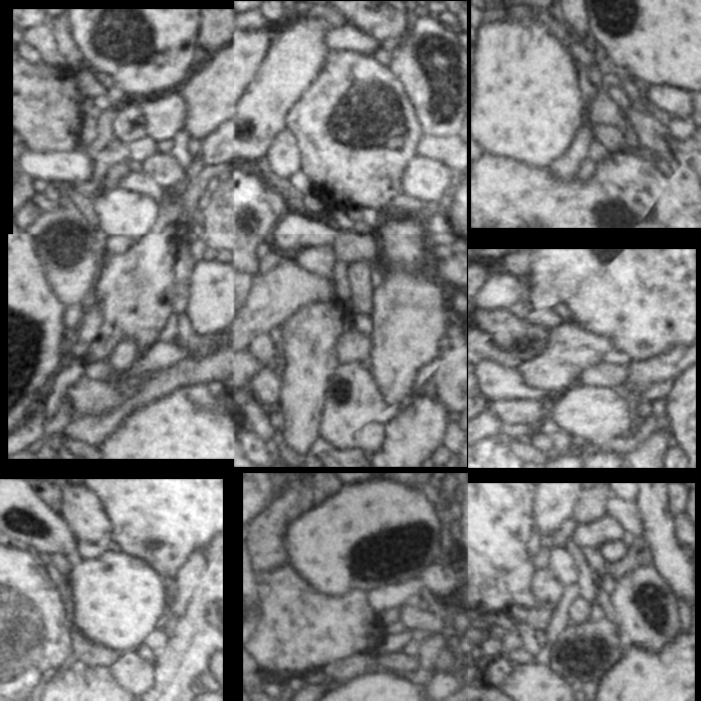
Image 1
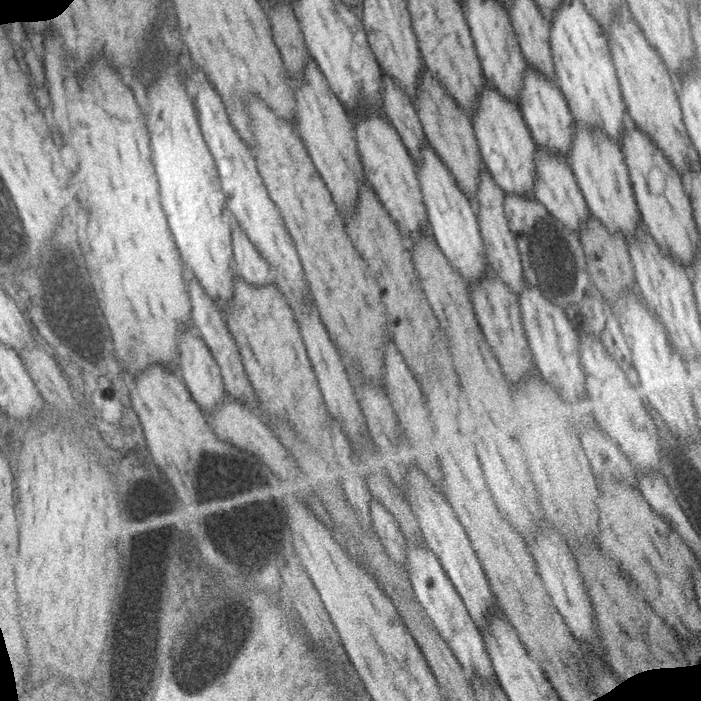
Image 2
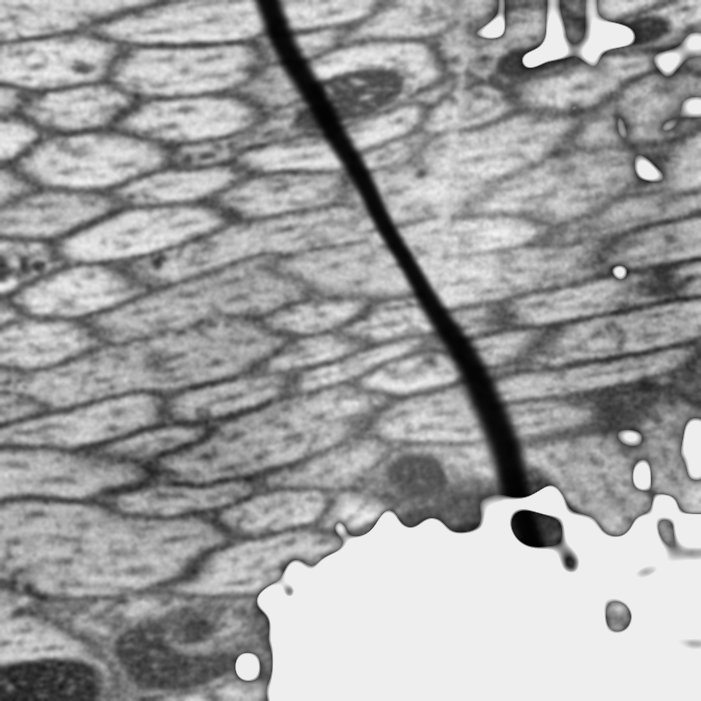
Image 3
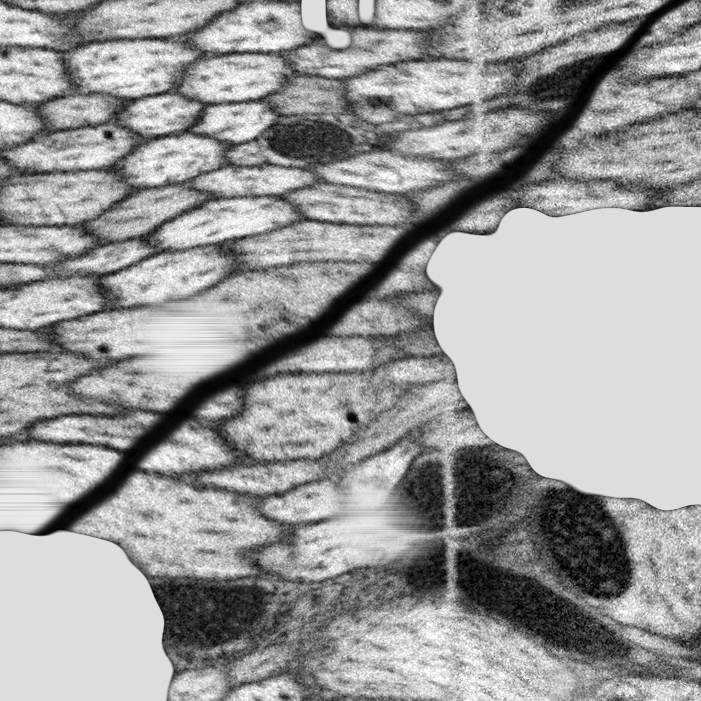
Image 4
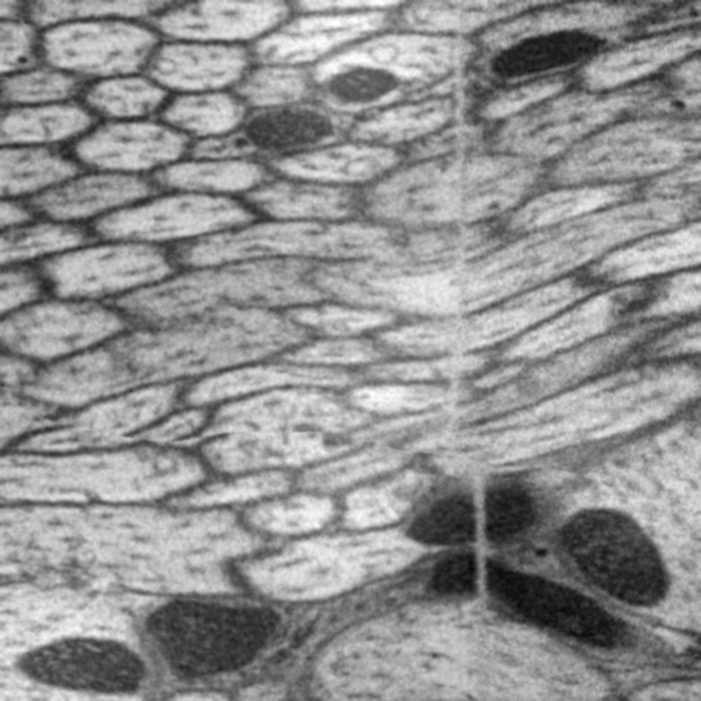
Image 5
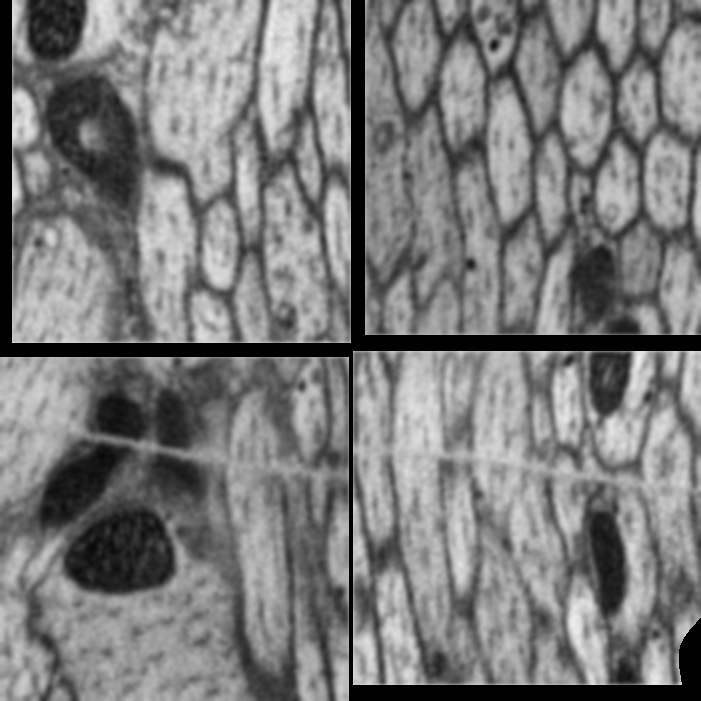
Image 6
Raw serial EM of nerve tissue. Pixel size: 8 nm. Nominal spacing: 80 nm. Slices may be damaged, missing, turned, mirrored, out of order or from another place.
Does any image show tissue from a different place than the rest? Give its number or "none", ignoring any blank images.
1

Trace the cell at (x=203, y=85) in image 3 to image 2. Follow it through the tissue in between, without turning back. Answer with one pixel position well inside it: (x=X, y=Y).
(x=599, y=170)

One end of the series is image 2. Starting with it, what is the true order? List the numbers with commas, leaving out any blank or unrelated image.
2, 4, 5, 6, 3

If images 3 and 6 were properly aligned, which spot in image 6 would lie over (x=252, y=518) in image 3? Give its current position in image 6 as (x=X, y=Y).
(x=217, y=205)

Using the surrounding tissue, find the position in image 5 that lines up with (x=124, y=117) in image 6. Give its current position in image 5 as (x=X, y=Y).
(x=170, y=612)

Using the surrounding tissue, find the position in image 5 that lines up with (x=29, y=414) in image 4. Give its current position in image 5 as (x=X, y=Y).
(x=29, y=428)

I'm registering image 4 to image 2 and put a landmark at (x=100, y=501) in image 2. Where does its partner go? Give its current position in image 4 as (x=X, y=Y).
(x=417, y=621)

